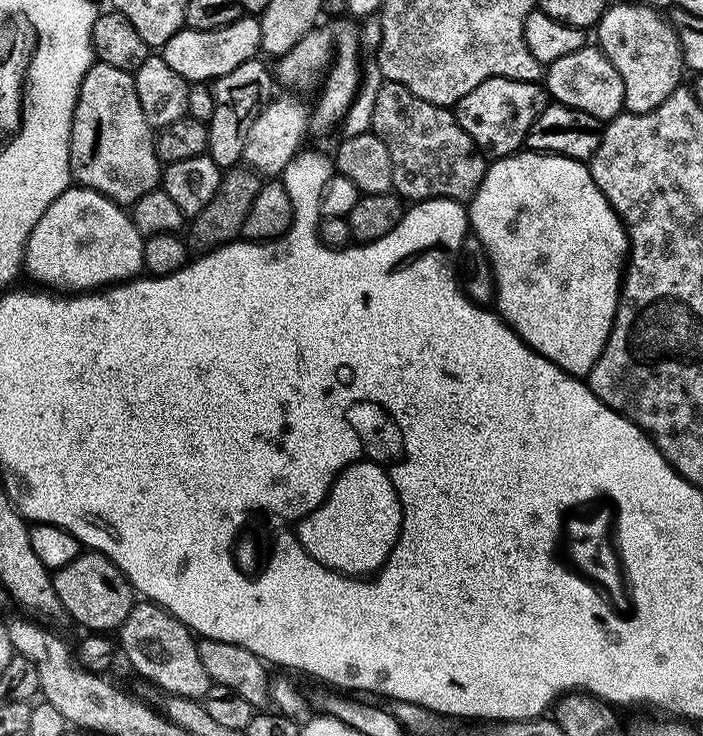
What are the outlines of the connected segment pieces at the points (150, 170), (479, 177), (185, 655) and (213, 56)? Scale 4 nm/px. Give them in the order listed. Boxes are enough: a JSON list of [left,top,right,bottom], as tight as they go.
[[70,62,161,206],[371,80,486,202],[118,603,213,700],[162,14,262,82]]

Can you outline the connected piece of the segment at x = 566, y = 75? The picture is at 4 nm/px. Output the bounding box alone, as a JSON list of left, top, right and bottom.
[546,46,624,122]

